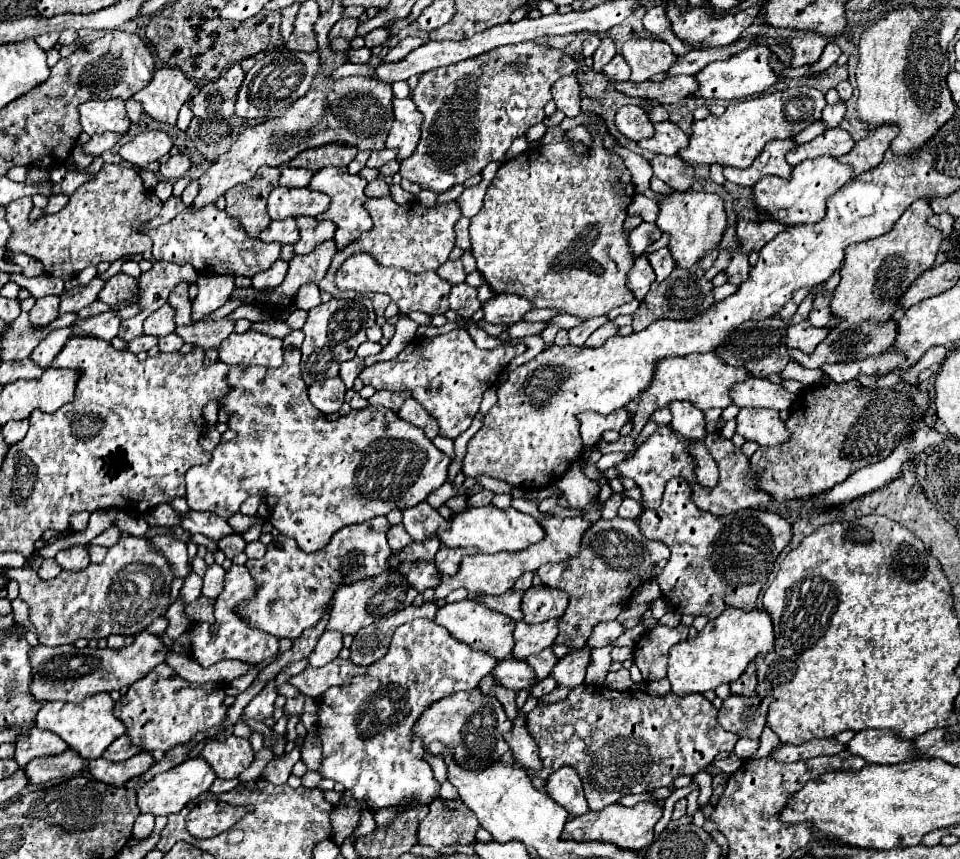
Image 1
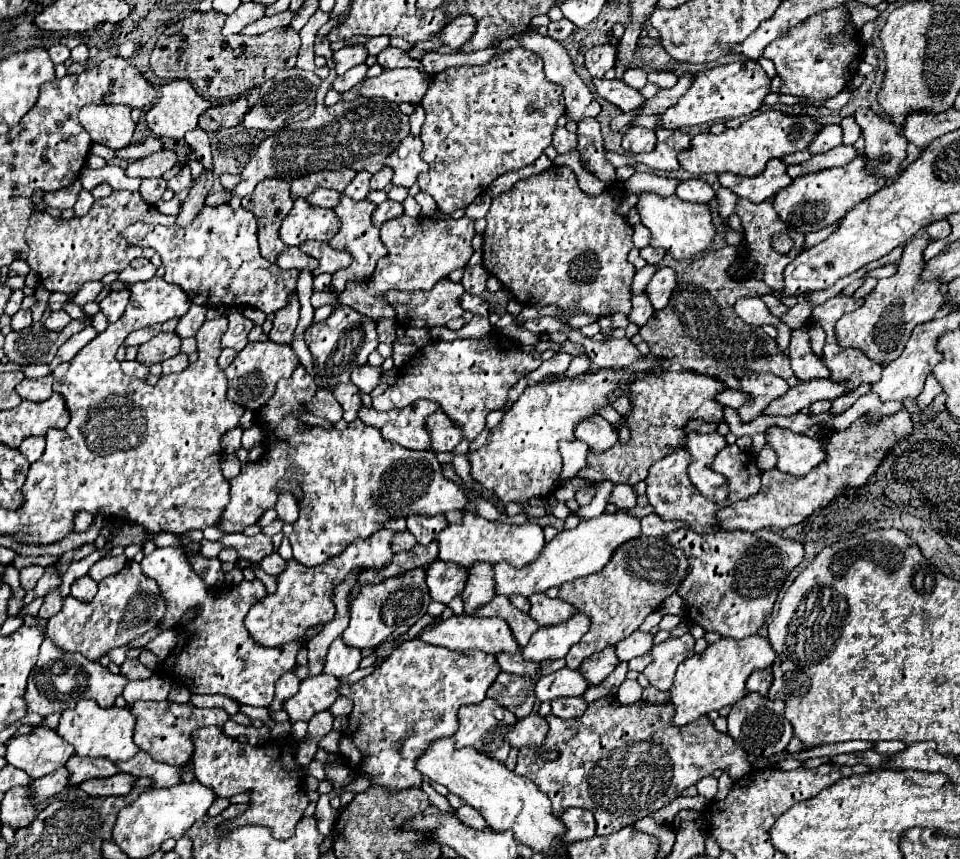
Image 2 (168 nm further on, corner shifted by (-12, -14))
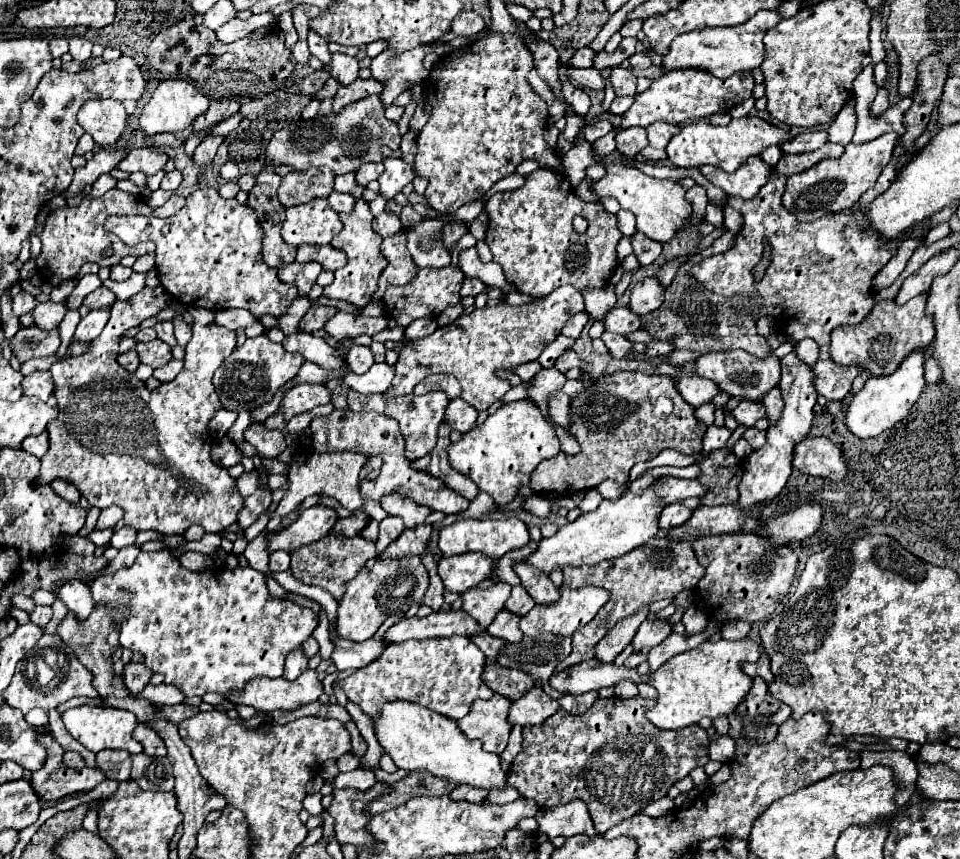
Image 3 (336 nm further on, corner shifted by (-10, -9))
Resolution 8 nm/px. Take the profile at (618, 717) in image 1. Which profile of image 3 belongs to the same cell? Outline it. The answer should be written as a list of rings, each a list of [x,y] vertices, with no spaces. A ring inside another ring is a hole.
[[[597,699],[593,707],[583,715],[567,715],[559,709],[541,725],[523,727],[523,749],[515,757],[509,769],[509,783],[521,797],[533,799],[539,807],[557,807],[581,799],[587,803],[595,829],[603,835],[613,825],[641,813],[649,803],[667,795],[669,787],[687,777],[691,769],[705,767],[709,763],[709,735],[703,727],[683,727],[683,731],[663,731],[655,727],[645,713],[655,705],[651,699]]]

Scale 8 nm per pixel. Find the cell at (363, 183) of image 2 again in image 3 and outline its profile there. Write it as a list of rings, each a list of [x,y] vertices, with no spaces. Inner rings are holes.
[[[345,173],[345,175],[337,175],[335,177],[335,191],[339,191],[339,193],[353,193],[355,187],[357,187],[355,173]]]

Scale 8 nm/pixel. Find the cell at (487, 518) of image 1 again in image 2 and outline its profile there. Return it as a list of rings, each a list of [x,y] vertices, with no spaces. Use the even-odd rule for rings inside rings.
[[[463,512],[461,522],[449,524],[439,536],[439,558],[445,562],[455,562],[455,564],[469,564],[473,566],[475,562],[487,562],[487,564],[497,564],[501,560],[509,562],[515,568],[521,568],[525,564],[531,564],[543,550],[545,540],[543,540],[543,528],[533,522],[525,522],[519,526],[509,526],[501,522],[489,522],[473,512]]]

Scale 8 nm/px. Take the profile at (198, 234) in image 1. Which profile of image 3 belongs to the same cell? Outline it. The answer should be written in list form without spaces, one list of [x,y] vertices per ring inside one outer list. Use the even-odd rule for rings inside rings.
[[[201,187],[187,197],[187,203],[171,219],[157,219],[145,215],[133,217],[111,217],[107,219],[107,229],[113,231],[125,245],[135,247],[141,241],[153,241],[157,245],[157,275],[165,291],[187,307],[203,307],[211,311],[243,307],[249,309],[255,317],[265,313],[279,317],[289,307],[291,299],[297,295],[295,283],[283,283],[277,277],[277,269],[269,267],[261,259],[261,239],[263,229],[259,227],[255,211],[249,205],[239,205],[235,199],[221,199],[217,189]]]

